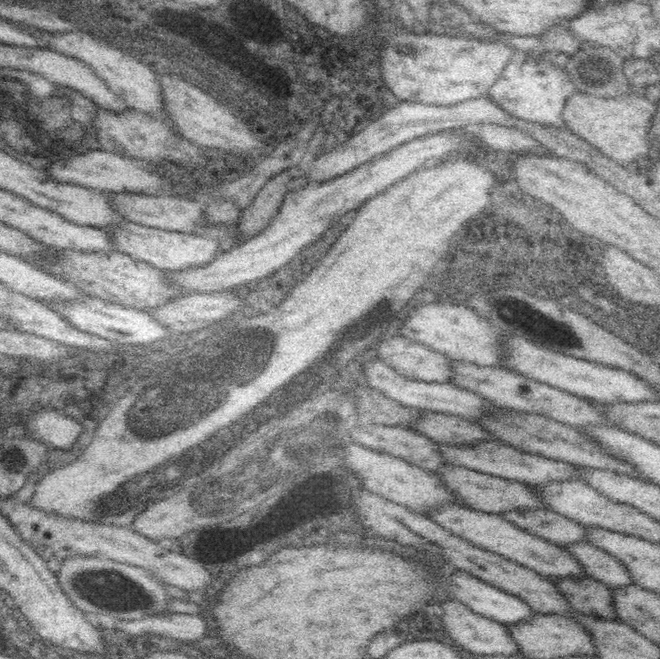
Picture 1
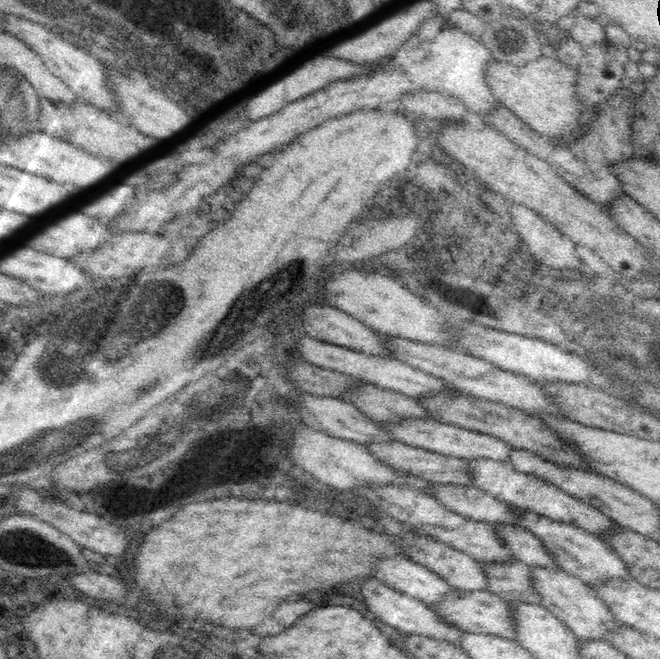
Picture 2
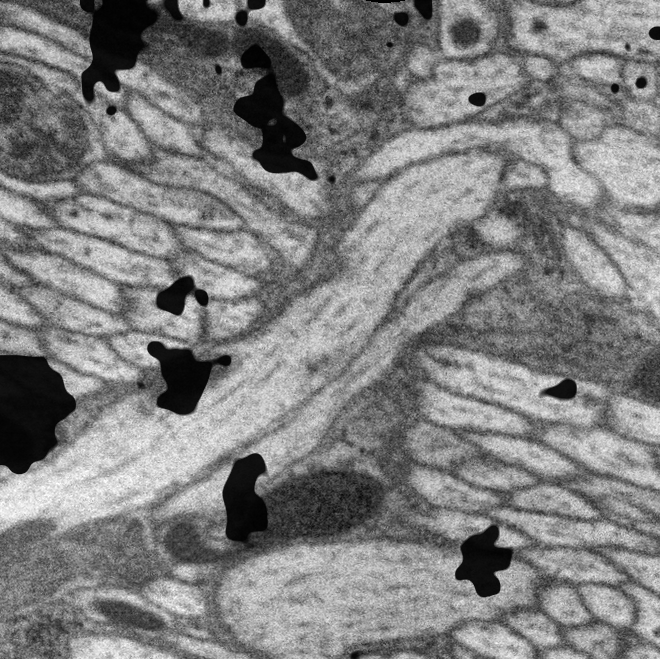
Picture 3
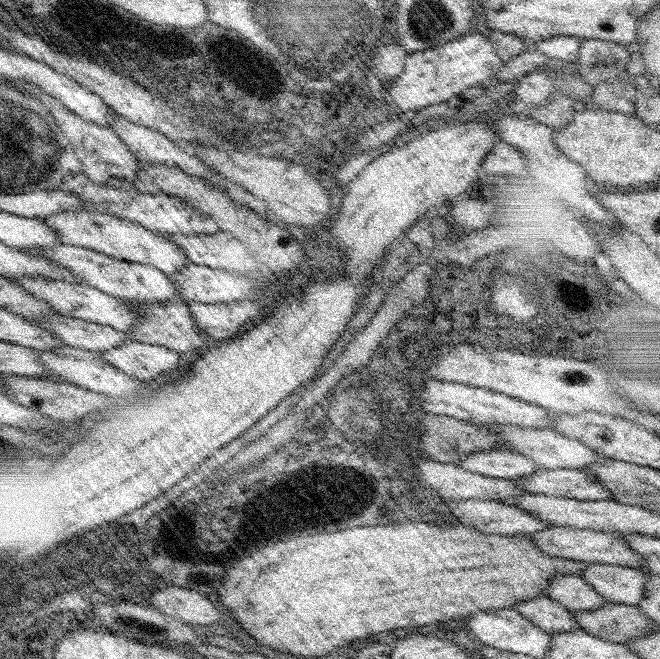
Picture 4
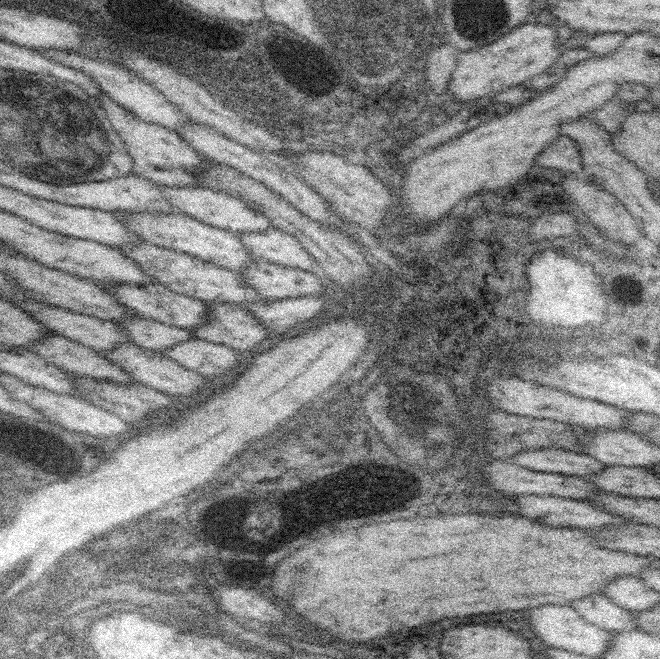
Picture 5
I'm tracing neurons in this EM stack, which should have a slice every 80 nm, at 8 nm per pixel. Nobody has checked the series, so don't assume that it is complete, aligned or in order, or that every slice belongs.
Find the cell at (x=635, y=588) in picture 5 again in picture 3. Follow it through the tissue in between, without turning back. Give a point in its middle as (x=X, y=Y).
(x=560, y=601)

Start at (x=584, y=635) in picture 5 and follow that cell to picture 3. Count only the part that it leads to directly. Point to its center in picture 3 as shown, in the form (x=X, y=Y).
(x=494, y=641)

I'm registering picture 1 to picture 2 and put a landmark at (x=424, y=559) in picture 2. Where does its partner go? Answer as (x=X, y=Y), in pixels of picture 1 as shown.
(x=515, y=587)

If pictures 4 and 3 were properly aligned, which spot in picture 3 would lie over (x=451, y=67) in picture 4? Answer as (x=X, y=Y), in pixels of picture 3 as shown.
(x=486, y=81)

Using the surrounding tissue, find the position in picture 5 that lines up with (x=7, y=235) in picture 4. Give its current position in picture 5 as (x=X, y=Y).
(x=54, y=226)

